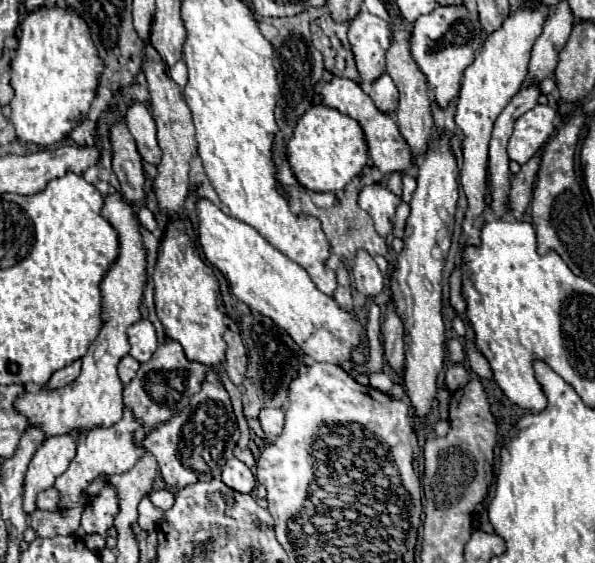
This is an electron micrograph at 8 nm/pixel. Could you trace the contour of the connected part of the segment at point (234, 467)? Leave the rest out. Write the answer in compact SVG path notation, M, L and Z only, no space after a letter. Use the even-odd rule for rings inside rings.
M232 458L222 468L222 482L236 492L252 492L254 490L254 474L240 460Z

